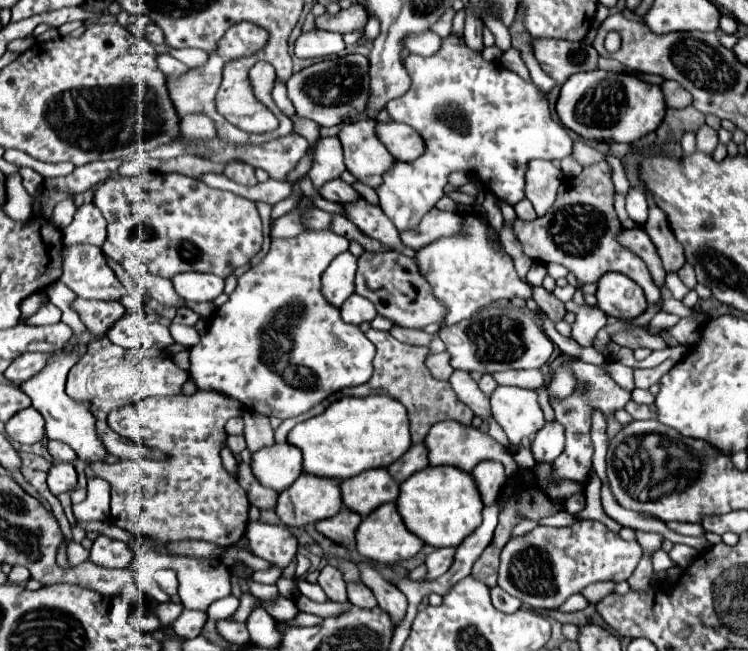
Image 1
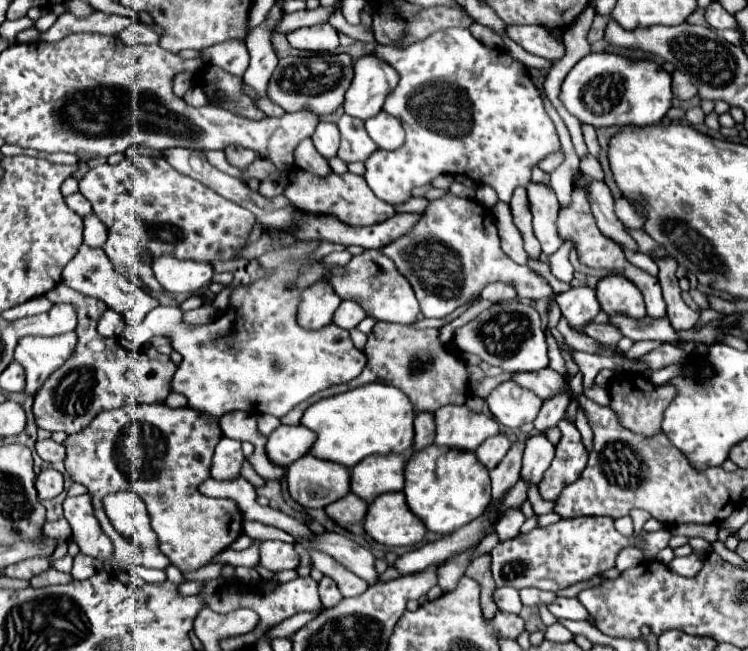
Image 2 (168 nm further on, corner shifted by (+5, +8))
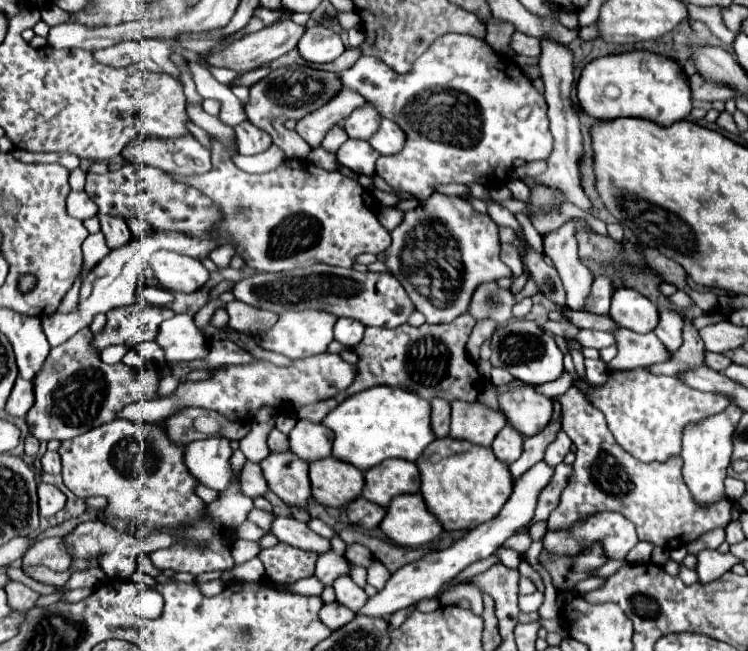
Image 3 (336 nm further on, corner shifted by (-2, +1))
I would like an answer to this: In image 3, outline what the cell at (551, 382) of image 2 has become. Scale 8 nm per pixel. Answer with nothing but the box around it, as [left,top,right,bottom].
[548,389,730,549]

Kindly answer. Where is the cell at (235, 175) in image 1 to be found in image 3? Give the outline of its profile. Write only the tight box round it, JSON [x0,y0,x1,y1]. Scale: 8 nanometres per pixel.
[234,121,272,155]

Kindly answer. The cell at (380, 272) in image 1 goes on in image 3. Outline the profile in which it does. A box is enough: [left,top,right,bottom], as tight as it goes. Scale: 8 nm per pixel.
[232,263,414,327]

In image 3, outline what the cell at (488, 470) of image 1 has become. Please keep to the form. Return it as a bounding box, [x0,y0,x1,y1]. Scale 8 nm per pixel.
[492,425,524,465]

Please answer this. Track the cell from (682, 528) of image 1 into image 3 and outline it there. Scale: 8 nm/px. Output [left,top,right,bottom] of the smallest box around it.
[626,541,654,563]

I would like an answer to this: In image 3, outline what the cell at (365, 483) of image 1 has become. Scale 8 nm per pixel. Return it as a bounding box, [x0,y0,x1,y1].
[364,459,420,507]

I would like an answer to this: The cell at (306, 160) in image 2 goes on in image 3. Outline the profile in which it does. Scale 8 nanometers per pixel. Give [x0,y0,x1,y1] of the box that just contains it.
[244,65,342,159]

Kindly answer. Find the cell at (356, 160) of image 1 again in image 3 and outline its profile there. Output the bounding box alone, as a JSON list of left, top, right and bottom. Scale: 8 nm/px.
[336,139,380,175]

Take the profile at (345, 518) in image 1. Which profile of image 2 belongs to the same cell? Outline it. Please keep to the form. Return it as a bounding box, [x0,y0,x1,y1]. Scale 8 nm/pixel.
[325,492,367,536]

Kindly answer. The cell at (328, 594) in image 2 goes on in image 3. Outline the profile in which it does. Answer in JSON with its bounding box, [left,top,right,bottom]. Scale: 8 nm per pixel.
[320,603,356,631]

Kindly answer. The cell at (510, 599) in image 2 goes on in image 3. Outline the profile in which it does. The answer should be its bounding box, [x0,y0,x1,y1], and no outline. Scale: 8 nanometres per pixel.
[520,591,544,613]

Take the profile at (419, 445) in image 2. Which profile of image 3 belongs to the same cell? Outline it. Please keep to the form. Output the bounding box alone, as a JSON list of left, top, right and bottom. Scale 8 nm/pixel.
[432,399,450,437]

